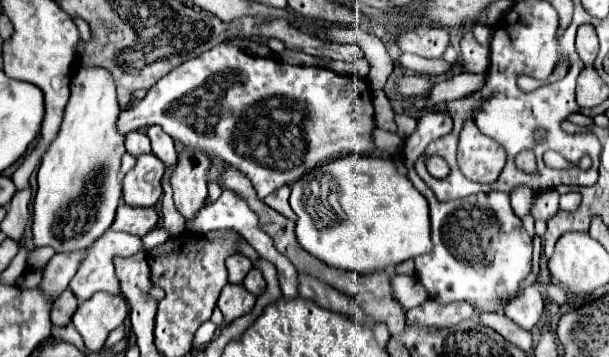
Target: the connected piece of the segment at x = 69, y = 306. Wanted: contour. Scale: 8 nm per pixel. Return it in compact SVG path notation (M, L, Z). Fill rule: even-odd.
M65 289L65 291L59 295L59 299L55 301L53 309L51 309L51 323L57 325L57 327L69 325L73 313L77 311L77 305L79 305L77 297L75 297L69 289Z

